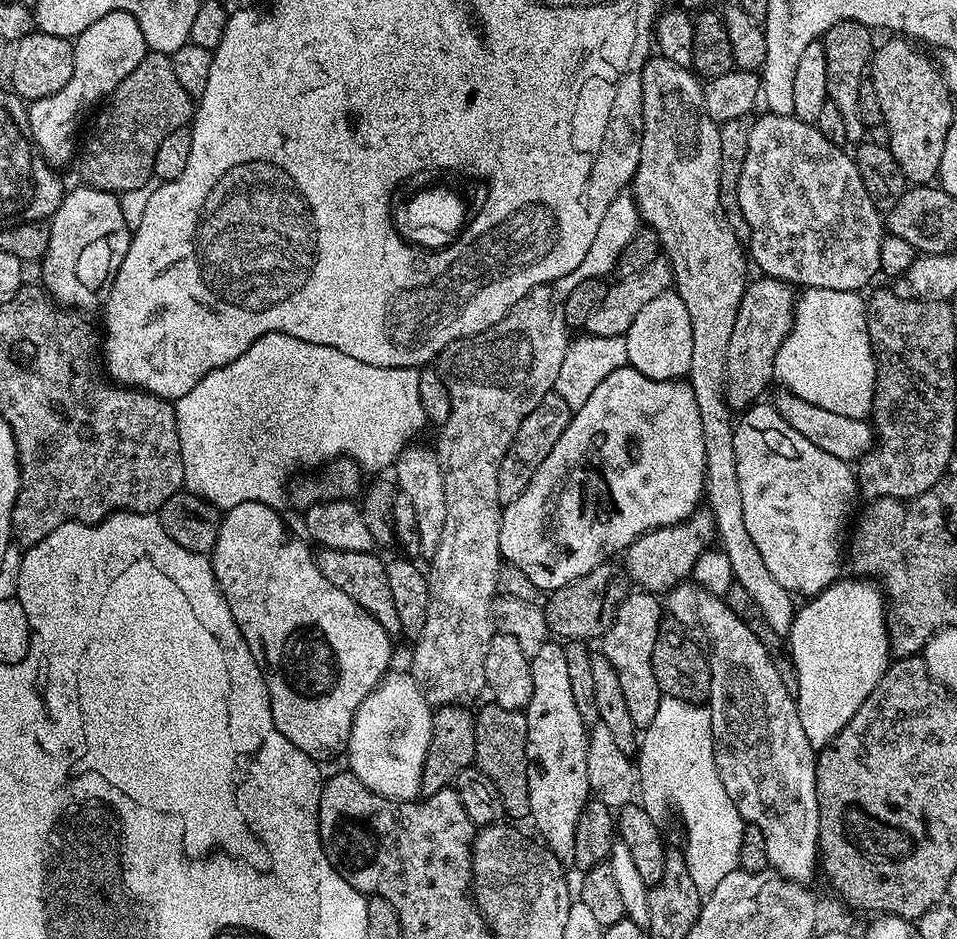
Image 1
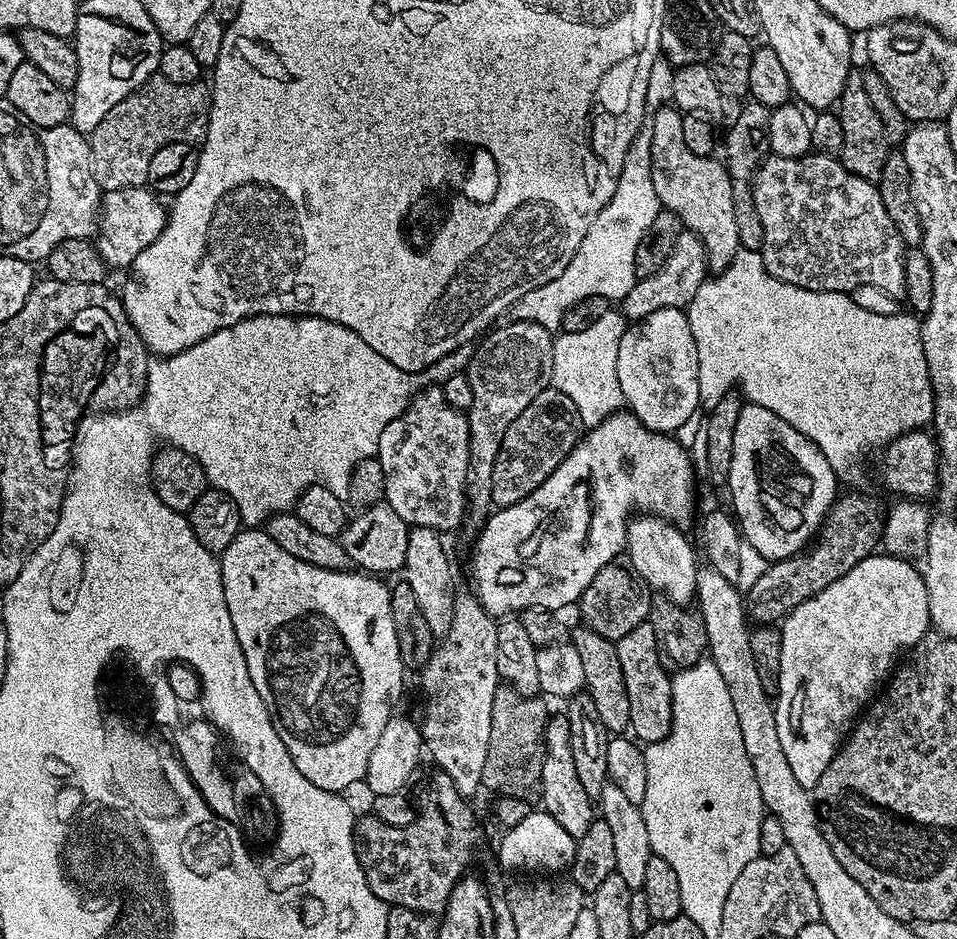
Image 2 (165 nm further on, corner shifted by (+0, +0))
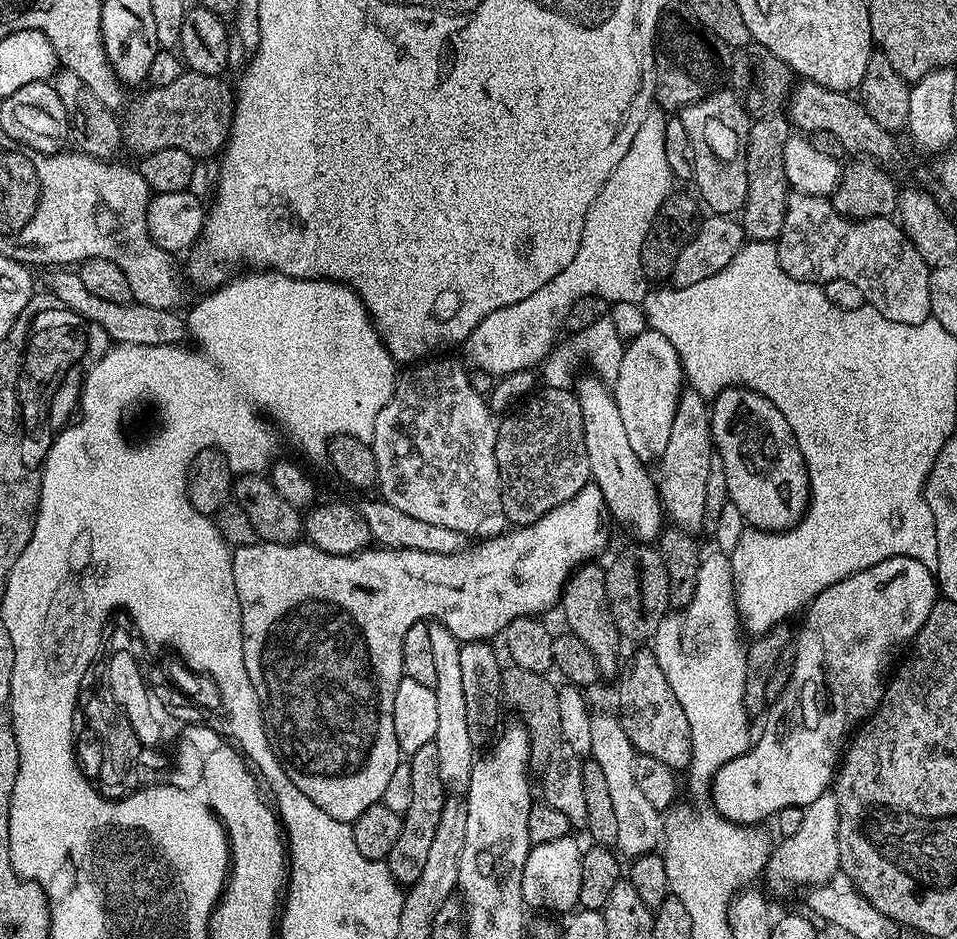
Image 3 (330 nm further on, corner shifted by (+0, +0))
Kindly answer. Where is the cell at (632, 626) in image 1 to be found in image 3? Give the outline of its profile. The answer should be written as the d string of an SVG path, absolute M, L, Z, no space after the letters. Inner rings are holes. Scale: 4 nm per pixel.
M640 646L618 673L620 685L616 688L616 700L620 703L618 719L622 730L626 730L626 738L635 746L637 753L650 758L658 758L665 766L680 774L690 766L692 743L690 742L690 722L686 722L686 710L674 698L674 690L670 690L670 682L666 682L666 674L662 674L662 666L658 666L658 658L651 647Z

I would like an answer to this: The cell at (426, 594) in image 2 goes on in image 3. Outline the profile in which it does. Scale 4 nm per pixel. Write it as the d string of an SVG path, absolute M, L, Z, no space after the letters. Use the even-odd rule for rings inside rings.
M440 622L428 624L430 643L434 653L434 667L438 682L435 691L438 700L438 732L434 741L434 751L438 758L440 778L445 785L463 789L468 783L474 763L474 745L466 730L466 701L462 690L462 669L460 668L461 641L454 638L451 627Z

